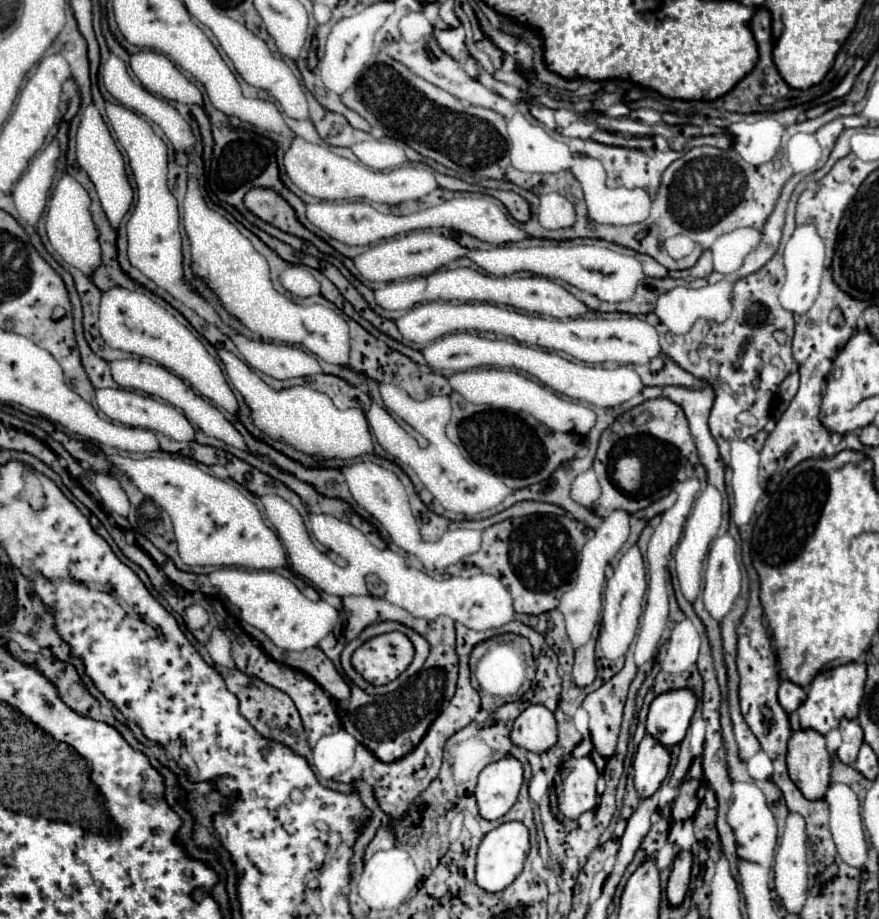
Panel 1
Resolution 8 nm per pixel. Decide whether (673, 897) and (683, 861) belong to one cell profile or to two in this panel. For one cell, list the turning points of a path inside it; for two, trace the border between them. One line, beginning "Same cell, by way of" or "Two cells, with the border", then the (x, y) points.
Same cell, by way of (679, 879)

